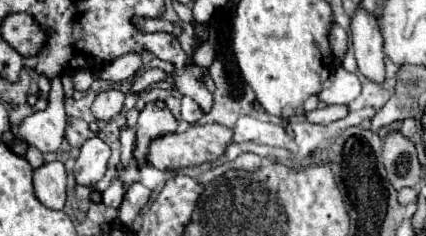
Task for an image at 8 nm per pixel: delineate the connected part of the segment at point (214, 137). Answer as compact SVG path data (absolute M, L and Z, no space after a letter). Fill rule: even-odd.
M192 125L182 133L172 133L166 137L160 137L156 141L152 141L150 151L148 151L148 161L150 165L154 165L156 169L186 169L186 167L194 167L194 165L202 165L208 161L216 161L218 157L224 155L228 143L232 143L232 129L224 127L224 125Z

